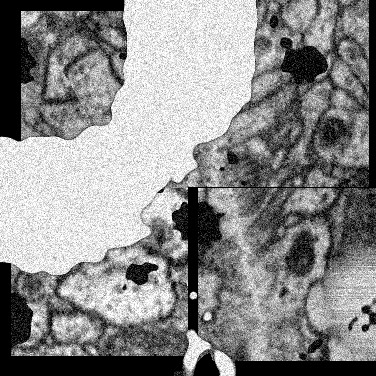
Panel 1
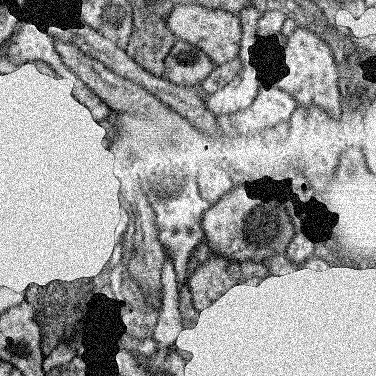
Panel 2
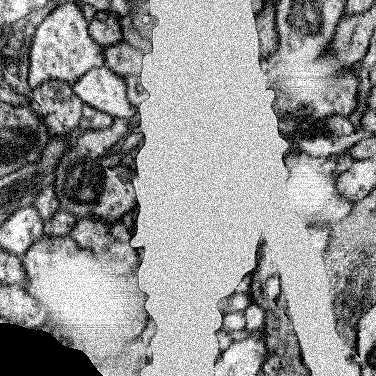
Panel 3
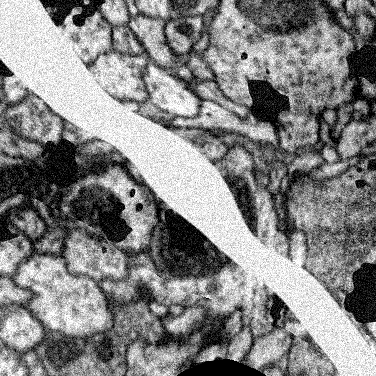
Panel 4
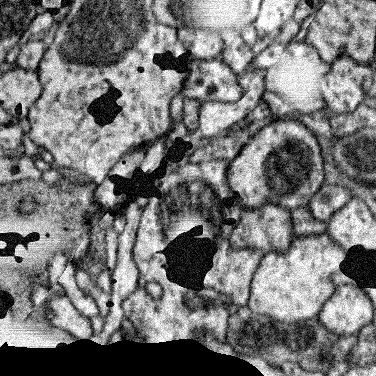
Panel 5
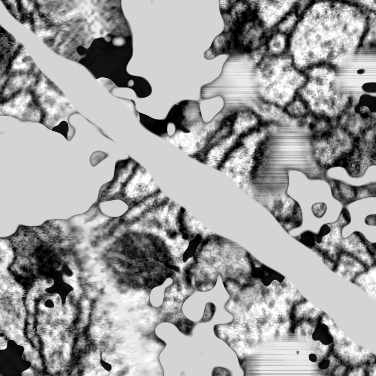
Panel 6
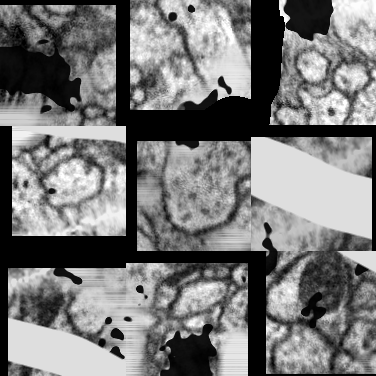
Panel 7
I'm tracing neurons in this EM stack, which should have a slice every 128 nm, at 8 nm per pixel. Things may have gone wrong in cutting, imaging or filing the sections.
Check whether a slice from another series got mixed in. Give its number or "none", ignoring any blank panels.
none

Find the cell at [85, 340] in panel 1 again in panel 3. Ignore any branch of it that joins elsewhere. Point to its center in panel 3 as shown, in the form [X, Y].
[15, 304]

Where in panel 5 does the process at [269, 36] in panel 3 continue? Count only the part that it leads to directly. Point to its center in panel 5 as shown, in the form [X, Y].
[191, 108]

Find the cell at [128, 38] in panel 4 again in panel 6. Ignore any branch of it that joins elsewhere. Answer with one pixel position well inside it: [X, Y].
[278, 45]

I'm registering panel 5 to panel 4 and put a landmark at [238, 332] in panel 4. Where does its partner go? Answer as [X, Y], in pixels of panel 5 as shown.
[119, 319]

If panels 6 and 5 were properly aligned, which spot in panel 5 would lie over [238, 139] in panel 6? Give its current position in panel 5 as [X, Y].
[257, 128]

